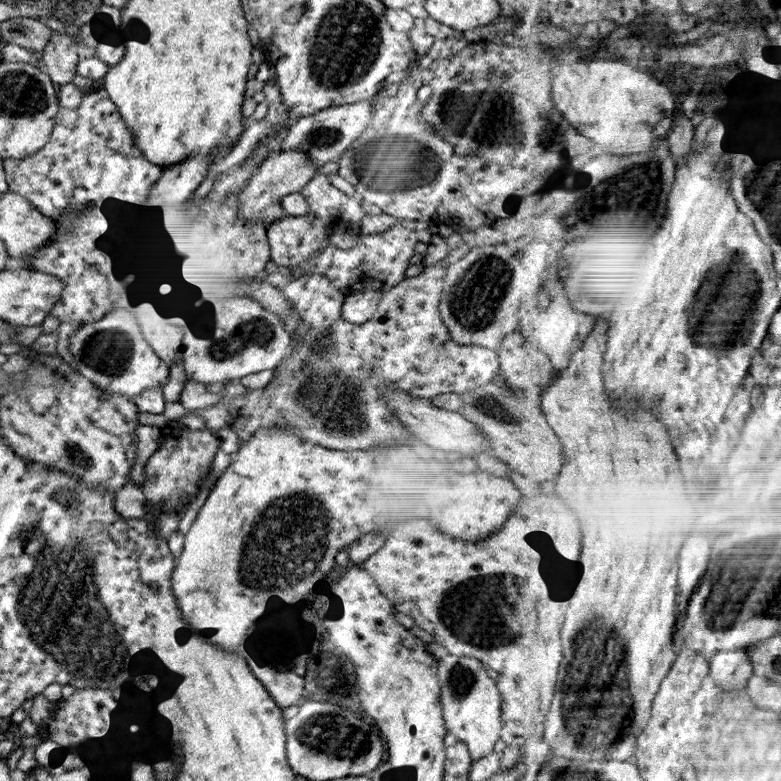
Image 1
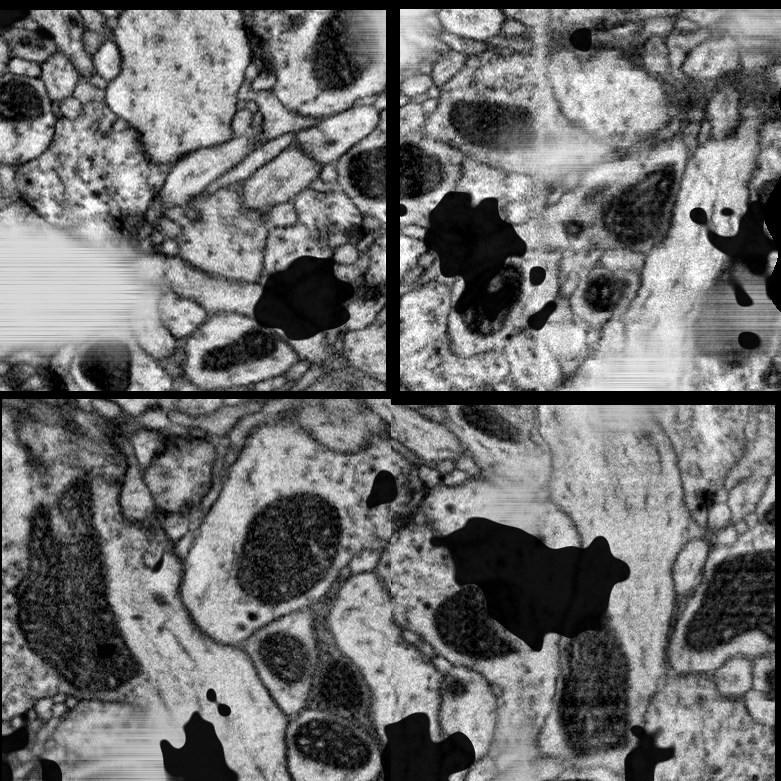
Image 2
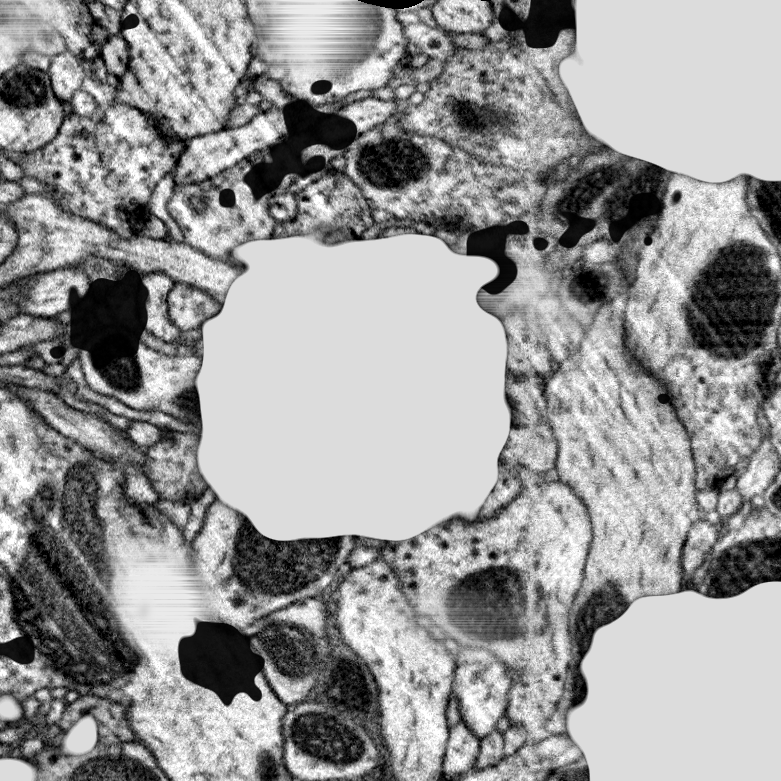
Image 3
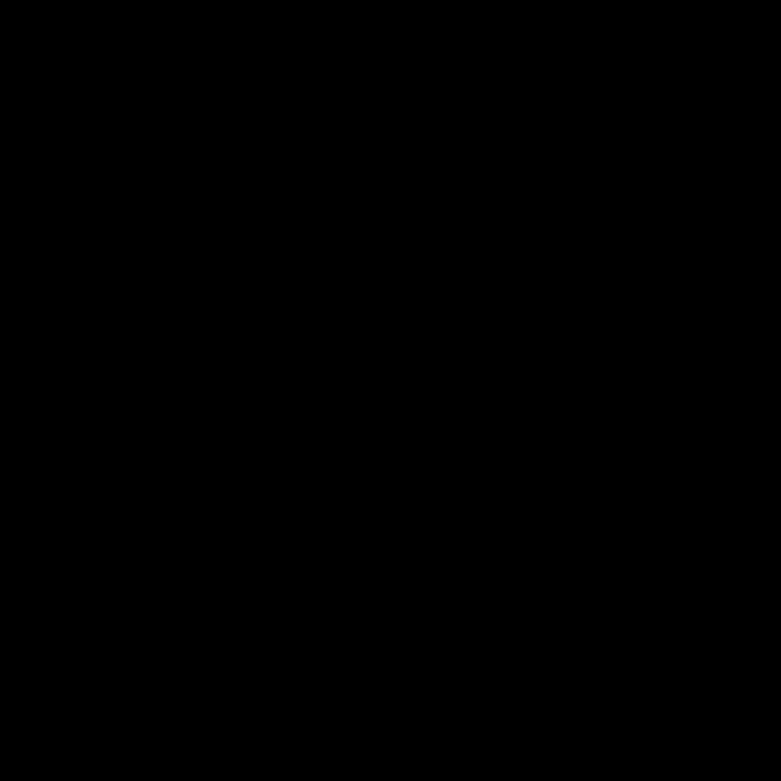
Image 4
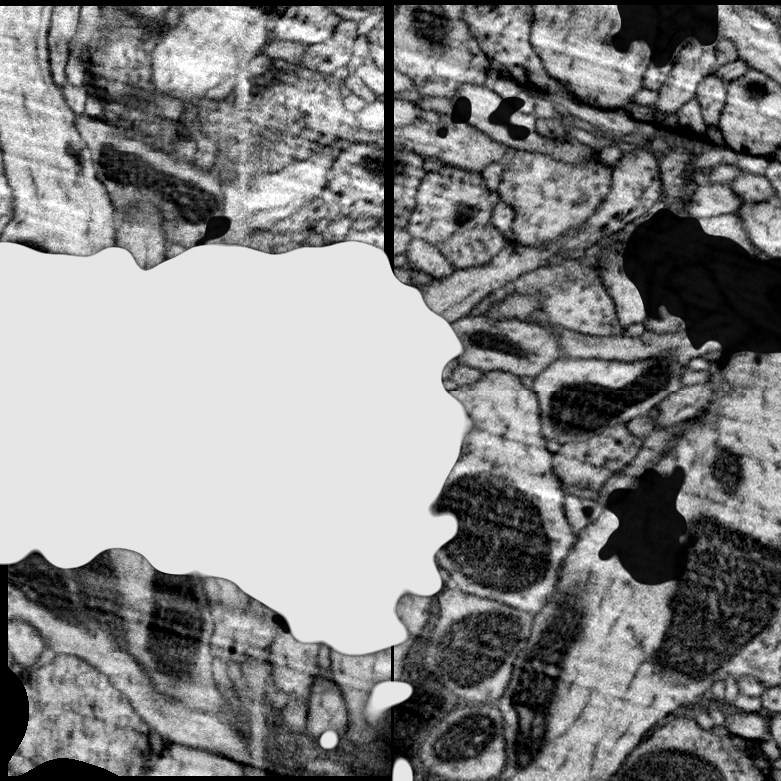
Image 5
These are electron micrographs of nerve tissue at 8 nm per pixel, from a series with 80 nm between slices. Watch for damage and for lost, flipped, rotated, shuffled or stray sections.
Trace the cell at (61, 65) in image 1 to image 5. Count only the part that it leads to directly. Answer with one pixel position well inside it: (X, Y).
(711, 93)

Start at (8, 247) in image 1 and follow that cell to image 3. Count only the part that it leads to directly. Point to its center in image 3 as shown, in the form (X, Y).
(48, 240)

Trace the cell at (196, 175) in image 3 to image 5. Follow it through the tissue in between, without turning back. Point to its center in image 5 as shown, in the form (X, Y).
(478, 105)

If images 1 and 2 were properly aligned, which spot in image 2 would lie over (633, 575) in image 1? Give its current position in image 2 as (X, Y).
(627, 589)

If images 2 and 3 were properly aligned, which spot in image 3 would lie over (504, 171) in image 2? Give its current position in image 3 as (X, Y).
(495, 163)

